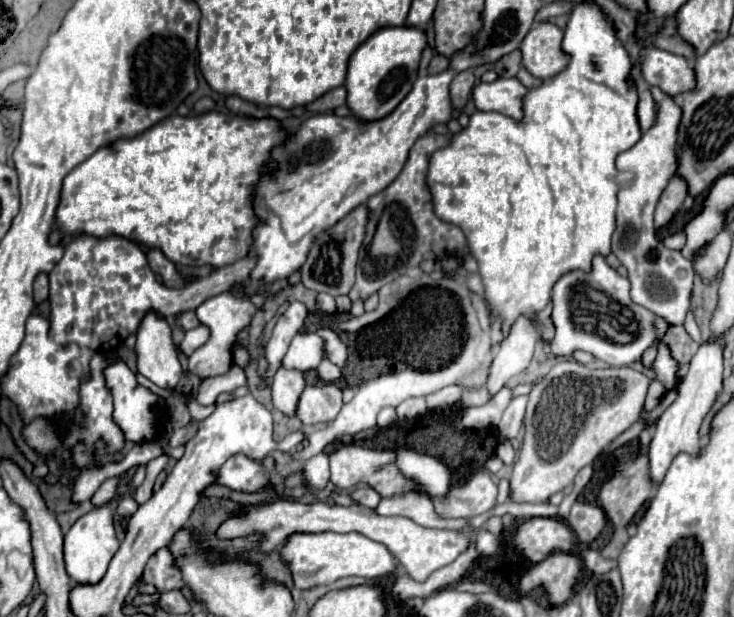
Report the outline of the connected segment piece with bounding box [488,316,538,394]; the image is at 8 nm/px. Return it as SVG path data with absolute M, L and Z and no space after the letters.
M518 316L518 320L510 326L506 340L502 340L488 380L488 390L496 394L512 376L520 374L532 360L534 346L538 342L538 330L532 320L526 316Z

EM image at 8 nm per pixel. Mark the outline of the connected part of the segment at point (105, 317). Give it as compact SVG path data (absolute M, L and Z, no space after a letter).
M76 236L68 242L62 260L48 274L52 306L50 334L58 344L76 342L100 352L112 350L120 346L128 334L138 330L138 324L148 310L156 310L166 318L172 314L194 310L206 298L228 292L238 282L246 282L252 270L254 256L246 256L230 266L194 280L192 284L186 284L184 288L166 288L164 284L156 282L146 254L134 242L118 236Z

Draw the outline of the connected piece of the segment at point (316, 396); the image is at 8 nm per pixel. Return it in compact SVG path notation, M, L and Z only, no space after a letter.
M334 384L306 386L300 400L296 416L304 424L326 424L332 422L342 408L342 390Z

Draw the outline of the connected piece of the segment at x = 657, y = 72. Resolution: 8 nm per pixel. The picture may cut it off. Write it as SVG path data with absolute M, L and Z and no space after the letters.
M656 46L642 48L640 68L650 86L658 86L670 96L678 96L694 88L694 68L684 56L670 54Z

